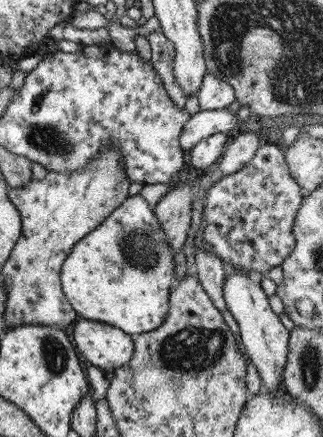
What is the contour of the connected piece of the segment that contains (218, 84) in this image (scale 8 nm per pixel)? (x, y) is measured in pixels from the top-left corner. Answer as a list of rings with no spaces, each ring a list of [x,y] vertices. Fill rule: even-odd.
[[[206,73],[196,95],[200,111],[207,112],[224,109],[235,100],[232,87],[226,80]]]

